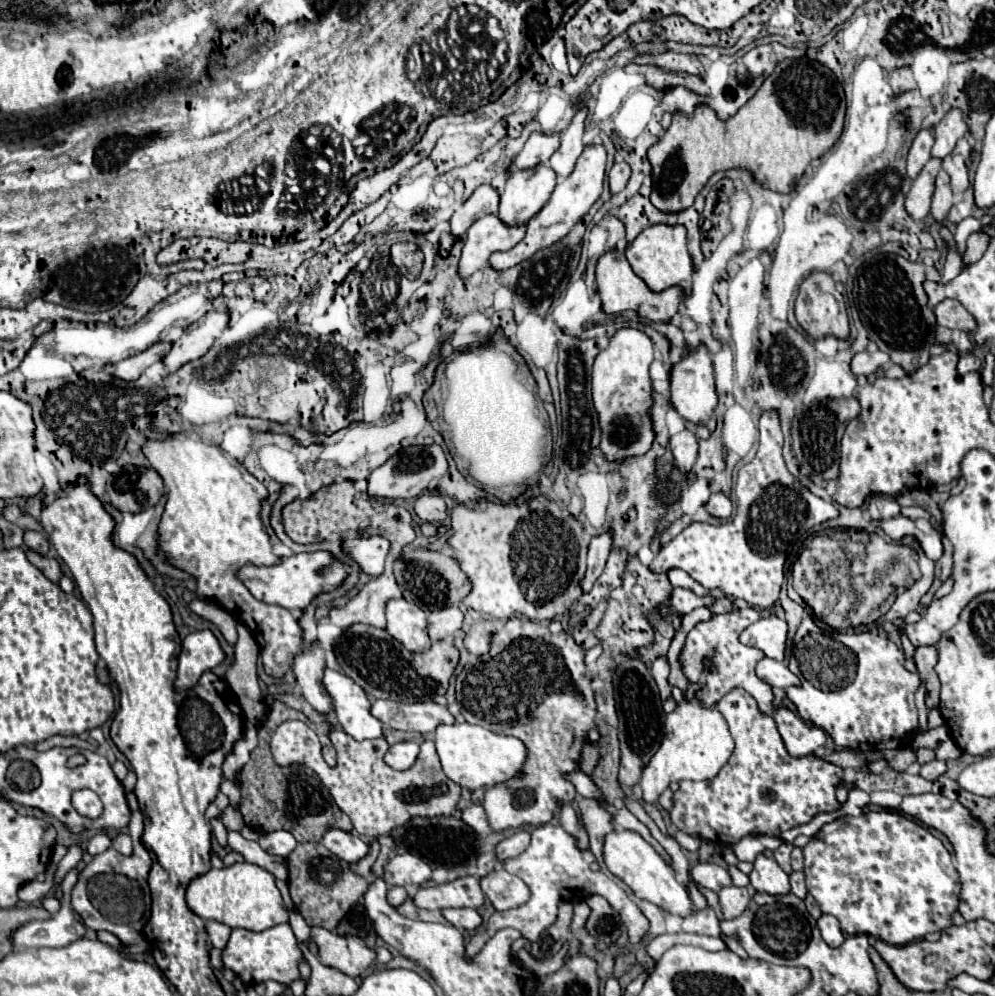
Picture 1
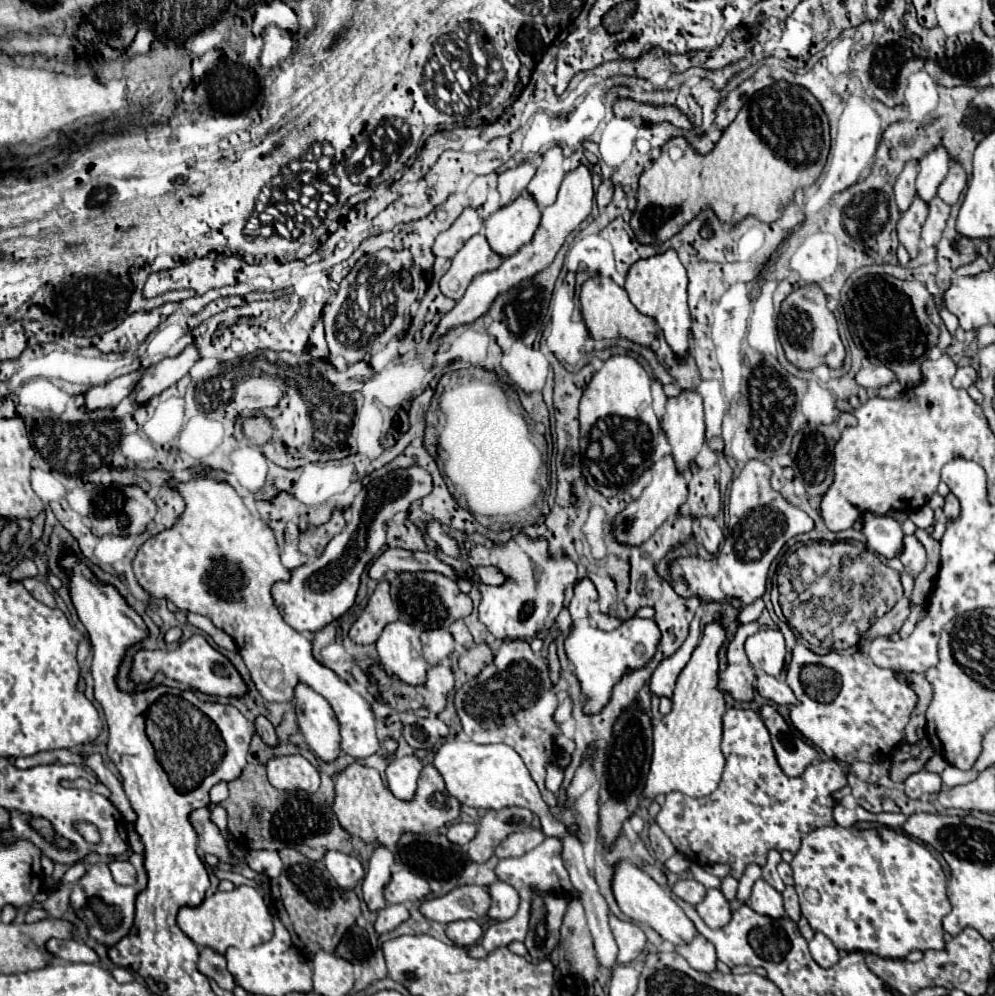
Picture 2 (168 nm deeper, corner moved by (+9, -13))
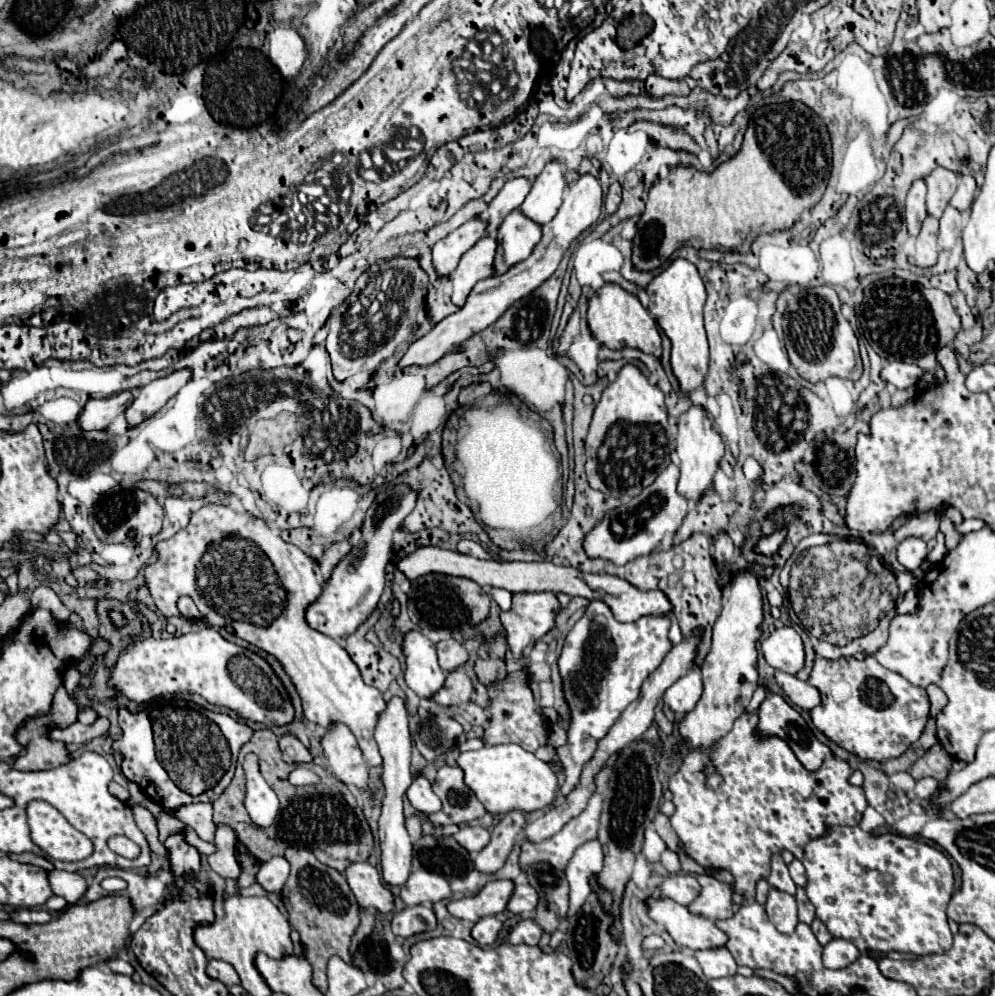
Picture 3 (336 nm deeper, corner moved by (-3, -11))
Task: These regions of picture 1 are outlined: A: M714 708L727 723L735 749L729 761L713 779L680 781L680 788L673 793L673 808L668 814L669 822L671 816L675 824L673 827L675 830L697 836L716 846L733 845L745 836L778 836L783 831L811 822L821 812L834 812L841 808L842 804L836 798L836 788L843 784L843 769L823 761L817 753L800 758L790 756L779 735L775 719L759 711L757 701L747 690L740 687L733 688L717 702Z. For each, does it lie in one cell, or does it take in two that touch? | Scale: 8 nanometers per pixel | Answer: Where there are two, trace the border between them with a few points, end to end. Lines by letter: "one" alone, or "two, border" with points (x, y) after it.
A: one

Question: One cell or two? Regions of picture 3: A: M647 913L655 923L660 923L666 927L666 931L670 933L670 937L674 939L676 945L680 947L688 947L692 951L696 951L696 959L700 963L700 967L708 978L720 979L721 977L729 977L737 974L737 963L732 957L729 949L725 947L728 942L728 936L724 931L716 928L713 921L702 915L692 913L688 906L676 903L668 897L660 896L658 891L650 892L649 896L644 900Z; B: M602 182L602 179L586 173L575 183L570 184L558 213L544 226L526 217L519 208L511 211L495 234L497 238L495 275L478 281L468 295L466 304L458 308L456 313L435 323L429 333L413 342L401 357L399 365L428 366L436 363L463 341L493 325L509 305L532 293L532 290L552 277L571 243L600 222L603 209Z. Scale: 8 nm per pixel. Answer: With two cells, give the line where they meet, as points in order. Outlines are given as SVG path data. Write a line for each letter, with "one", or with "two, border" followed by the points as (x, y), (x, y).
A: two, border (724, 946), (720, 945), (713, 948), (695, 950)
B: two, border (542, 226), (541, 236), (529, 255), (510, 266), (504, 272), (495, 274)

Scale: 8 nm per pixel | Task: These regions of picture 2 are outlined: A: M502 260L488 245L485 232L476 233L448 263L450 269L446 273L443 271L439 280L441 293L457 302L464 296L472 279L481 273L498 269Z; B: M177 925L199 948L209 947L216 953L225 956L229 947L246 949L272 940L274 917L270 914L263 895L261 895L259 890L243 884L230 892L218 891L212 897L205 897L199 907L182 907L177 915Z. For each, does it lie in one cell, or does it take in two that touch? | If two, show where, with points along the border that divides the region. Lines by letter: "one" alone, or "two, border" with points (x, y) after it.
A: one
B: one

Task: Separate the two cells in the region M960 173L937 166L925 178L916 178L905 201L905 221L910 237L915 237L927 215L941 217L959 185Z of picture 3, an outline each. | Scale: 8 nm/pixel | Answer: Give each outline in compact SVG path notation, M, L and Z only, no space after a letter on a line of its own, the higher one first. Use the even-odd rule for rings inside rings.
M937 166L924 181L927 186L926 207L929 215L941 217L959 185L960 173Z
M916 178L908 190L905 201L905 221L910 237L915 237L921 228L921 222L927 217L927 186L924 178Z

